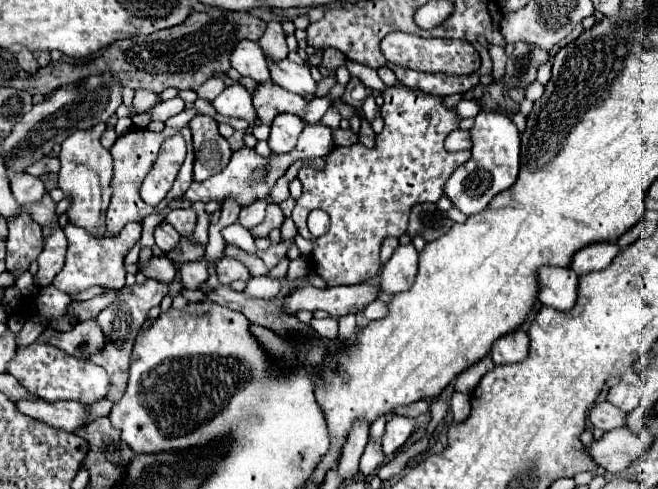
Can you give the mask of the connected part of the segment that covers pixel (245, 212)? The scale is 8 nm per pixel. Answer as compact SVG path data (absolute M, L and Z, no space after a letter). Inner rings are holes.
M256 201L252 205L242 207L242 211L240 211L240 225L244 225L246 229L258 225L264 219L264 209L266 209L264 201Z

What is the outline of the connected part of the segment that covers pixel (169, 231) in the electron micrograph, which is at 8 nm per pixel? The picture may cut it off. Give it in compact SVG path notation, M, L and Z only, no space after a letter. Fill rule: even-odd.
M162 223L154 229L154 237L156 237L156 245L164 251L164 253L170 253L172 249L178 247L180 243L180 235L176 233L176 229L168 223Z

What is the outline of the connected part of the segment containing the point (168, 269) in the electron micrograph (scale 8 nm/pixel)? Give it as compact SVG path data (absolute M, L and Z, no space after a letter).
M152 257L148 265L142 265L142 263L138 263L138 265L140 265L140 271L144 271L146 277L152 277L152 279L162 281L166 285L174 283L176 269L174 269L174 265L172 265L172 261L168 257L162 257L162 259Z

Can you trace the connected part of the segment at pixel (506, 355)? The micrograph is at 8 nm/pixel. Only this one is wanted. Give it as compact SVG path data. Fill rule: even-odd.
M522 329L510 335L504 335L494 343L490 357L496 367L508 365L508 363L520 363L522 359L528 357L528 335Z

